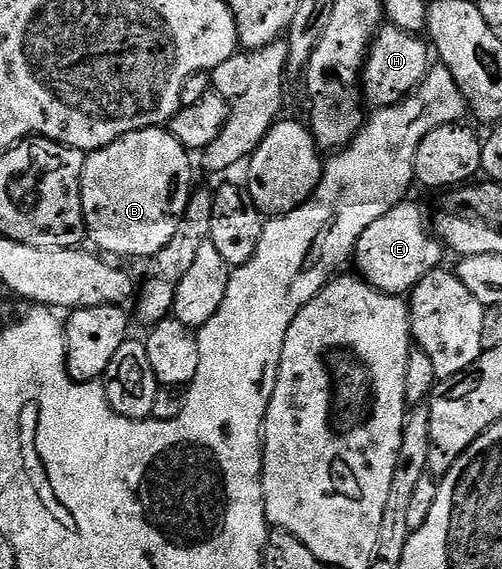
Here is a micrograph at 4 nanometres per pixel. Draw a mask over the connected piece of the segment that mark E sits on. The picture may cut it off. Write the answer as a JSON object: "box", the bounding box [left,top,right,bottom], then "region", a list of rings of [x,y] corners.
{"box":[353,203,445,296],"region":[[[397,203],[381,220],[373,220],[357,240],[353,263],[358,277],[373,288],[396,296],[410,295],[415,285],[429,272],[440,269],[445,247],[433,233],[433,222],[417,203]]]}

